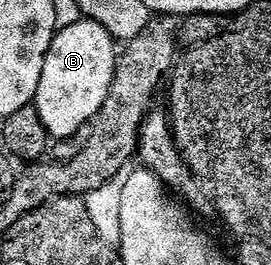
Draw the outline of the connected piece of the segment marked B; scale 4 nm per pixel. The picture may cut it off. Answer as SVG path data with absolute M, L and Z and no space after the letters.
M82 20L58 29L53 36L51 48L47 52L47 60L43 64L43 76L39 80L35 99L37 111L45 121L50 139L73 138L85 125L86 129L96 119L113 87L113 81L117 75L118 57L119 43L113 38L111 32L107 32L107 28L103 28L103 24Z

